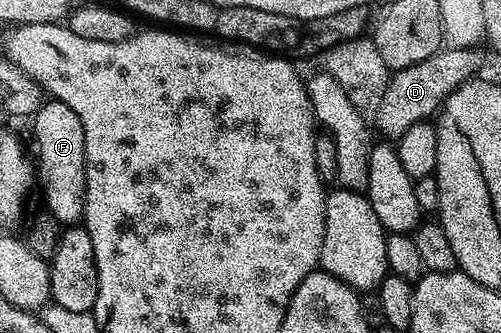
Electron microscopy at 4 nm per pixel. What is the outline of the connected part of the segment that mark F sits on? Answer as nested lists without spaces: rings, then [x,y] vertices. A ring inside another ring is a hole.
[[[45,100],[30,118],[32,138],[36,141],[38,163],[38,190],[44,193],[43,209],[54,215],[62,224],[76,224],[84,216],[84,197],[86,196],[86,136],[82,133],[82,120],[66,104],[55,100]]]

